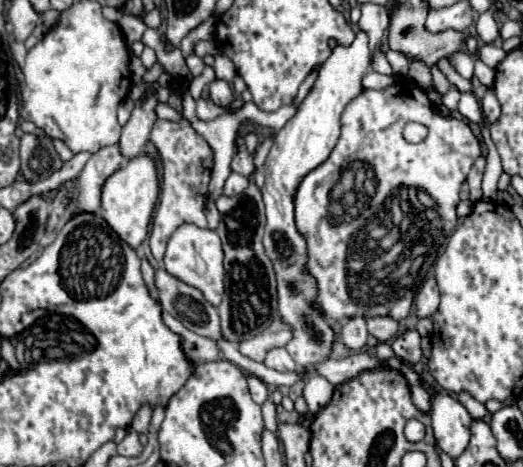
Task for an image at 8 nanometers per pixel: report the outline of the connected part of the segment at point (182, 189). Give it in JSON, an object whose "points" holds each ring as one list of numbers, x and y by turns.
{"points":[[184,116,178,122,158,120,152,128,150,140,156,146,162,158,162,166,164,166,160,202,158,202,154,222,152,222,152,232,150,232,150,248,152,252,166,252,166,242,180,224,192,222,200,228,206,228,204,204,208,196,210,172,214,168,214,150,192,128,192,124]]}

